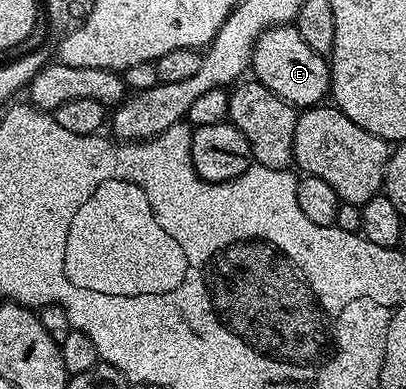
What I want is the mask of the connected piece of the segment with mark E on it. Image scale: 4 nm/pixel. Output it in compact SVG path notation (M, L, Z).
M292 24L277 25L259 35L253 48L251 73L274 95L283 98L287 104L294 107L322 104L331 89L328 60L322 54L311 51L311 47L303 43L303 35L299 35L299 31Z

